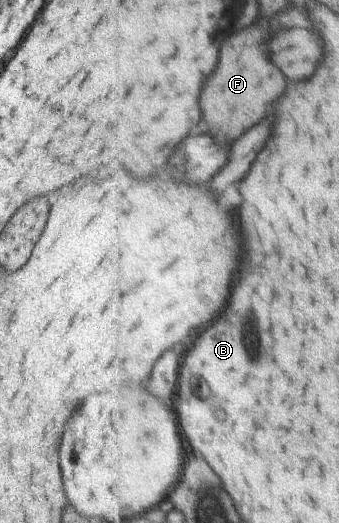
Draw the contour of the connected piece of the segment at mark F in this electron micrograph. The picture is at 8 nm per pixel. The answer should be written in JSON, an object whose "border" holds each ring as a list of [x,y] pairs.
{"border":[[[277,24],[269,28],[255,26],[251,28],[251,34],[249,28],[245,28],[239,36],[231,36],[227,40],[227,46],[223,42],[221,62],[217,64],[217,70],[209,76],[211,88],[205,86],[205,94],[201,94],[201,110],[205,110],[203,120],[207,122],[209,136],[217,138],[219,146],[233,144],[237,138],[243,136],[243,132],[247,132],[265,116],[269,116],[275,98],[281,96],[287,86],[287,78],[281,74],[281,70],[277,70],[277,66],[273,66],[273,62],[265,58],[265,40],[275,28]]]}

